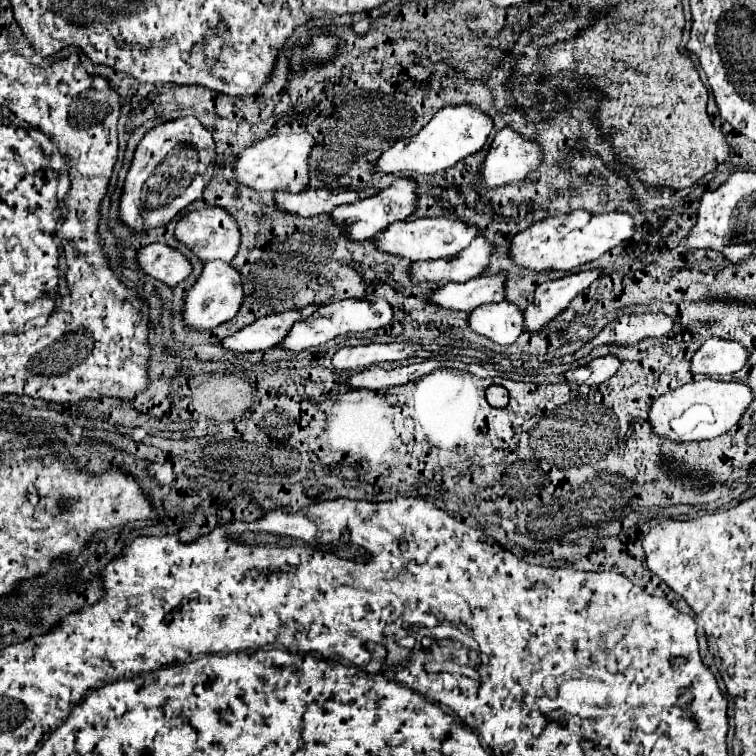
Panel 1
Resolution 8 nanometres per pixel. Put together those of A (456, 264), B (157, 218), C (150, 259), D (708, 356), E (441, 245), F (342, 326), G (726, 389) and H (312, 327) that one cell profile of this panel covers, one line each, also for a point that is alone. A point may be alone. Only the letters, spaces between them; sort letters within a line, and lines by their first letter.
A
B
C
D
E
F H
G

